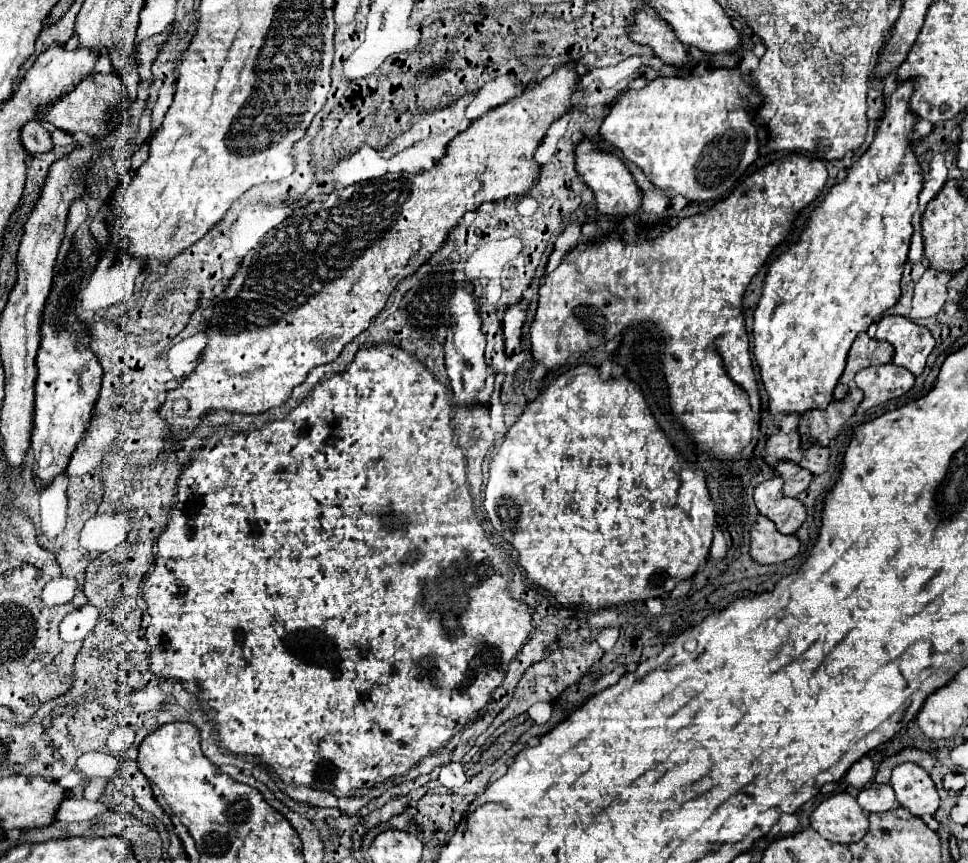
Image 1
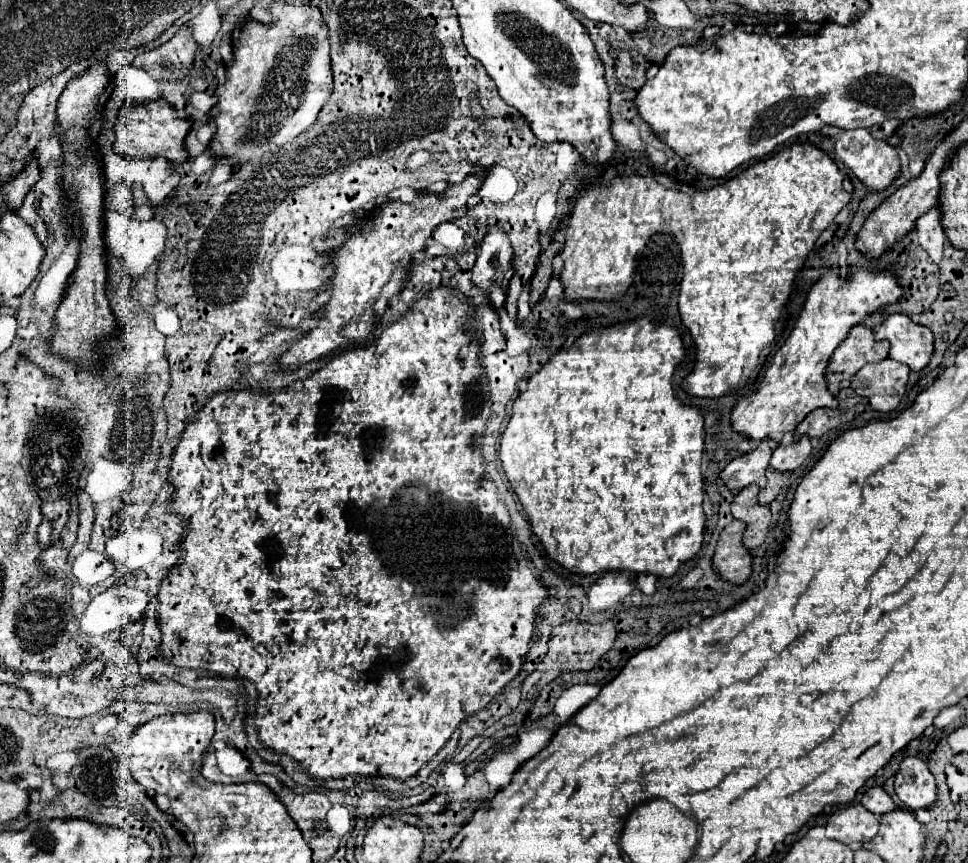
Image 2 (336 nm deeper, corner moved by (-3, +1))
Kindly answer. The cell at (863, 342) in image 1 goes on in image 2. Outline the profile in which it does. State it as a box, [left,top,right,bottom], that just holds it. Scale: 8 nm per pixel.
[825,325,887,395]

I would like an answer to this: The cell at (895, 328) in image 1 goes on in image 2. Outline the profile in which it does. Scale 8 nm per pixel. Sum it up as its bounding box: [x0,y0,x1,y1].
[875,315,933,371]

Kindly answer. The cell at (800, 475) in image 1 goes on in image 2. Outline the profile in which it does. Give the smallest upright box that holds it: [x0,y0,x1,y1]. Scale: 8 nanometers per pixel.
[757,467,787,505]

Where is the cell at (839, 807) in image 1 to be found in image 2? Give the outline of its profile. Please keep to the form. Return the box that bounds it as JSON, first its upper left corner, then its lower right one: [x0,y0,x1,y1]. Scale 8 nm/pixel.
[827,803,879,845]

